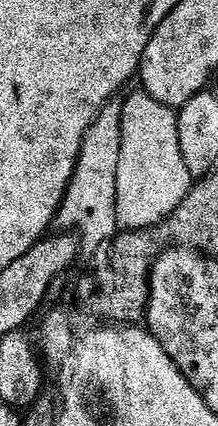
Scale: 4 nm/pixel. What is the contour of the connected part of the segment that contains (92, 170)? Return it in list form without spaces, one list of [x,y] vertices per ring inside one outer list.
[[[114,102],[98,116],[82,140],[78,165],[62,207],[58,209],[56,224],[63,233],[77,234],[83,241],[101,246],[119,235],[116,218],[116,166],[120,166],[120,138],[122,137],[122,105]]]

